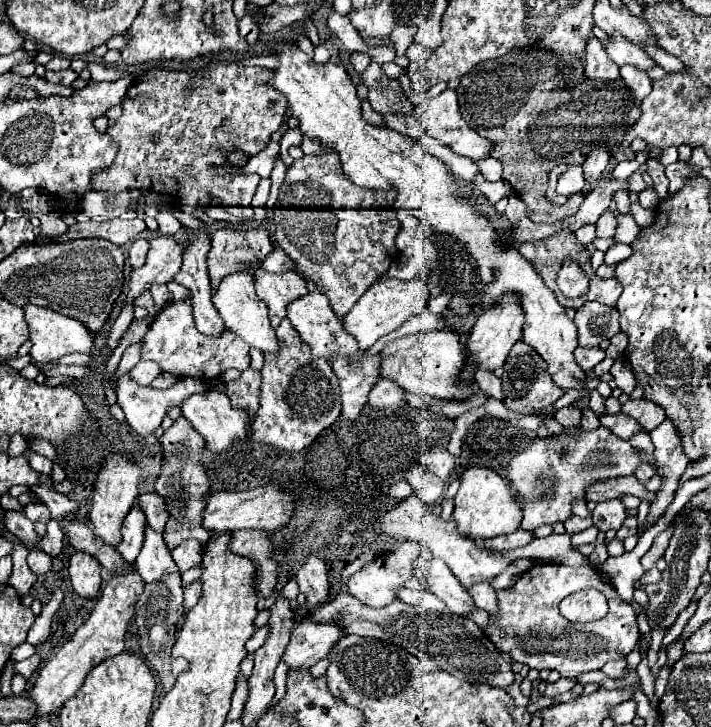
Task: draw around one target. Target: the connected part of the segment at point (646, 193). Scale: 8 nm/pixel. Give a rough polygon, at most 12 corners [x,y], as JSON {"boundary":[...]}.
{"boundary":[[652,186],[638,194],[644,208],[652,210],[658,204],[658,194]]}

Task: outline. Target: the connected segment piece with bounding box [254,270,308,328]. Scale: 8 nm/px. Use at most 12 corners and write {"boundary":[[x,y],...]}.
{"boundary":[[258,270],[254,286],[278,328],[288,302],[308,294],[306,278],[294,270]]}

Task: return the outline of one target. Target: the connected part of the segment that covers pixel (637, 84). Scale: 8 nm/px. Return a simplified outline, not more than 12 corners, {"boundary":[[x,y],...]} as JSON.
{"boundary":[[620,66],[620,76],[640,104],[652,80],[634,66]]}

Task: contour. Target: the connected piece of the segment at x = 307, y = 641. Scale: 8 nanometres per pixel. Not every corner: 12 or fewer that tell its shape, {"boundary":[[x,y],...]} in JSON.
{"boundary":[[302,622],[284,650],[290,668],[312,668],[344,630]]}

